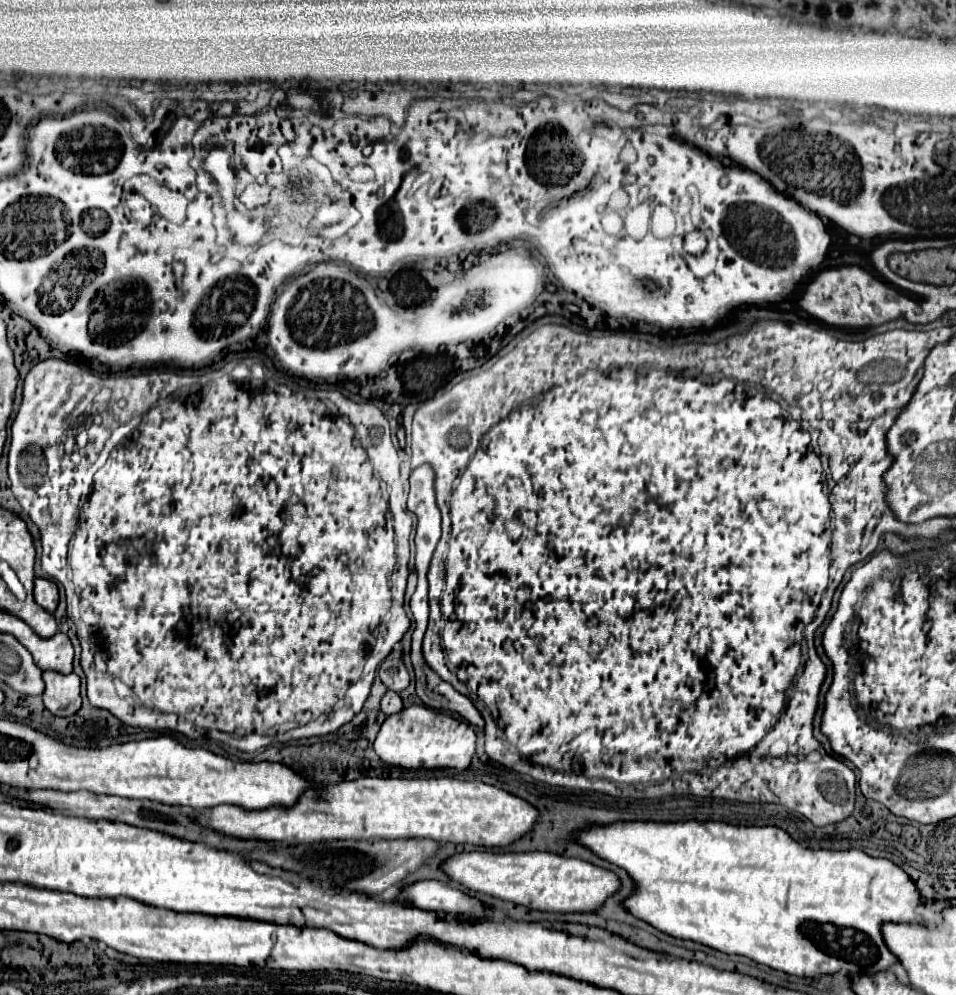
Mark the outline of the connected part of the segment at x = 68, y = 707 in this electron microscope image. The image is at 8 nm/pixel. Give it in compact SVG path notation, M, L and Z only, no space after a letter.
M44 672L44 706L54 716L72 716L80 708L80 678L76 674Z

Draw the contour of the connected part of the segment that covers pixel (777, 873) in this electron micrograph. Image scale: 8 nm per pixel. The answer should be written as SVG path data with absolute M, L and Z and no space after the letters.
M616 822L610 826L594 826L588 832L582 832L578 836L580 844L590 848L596 856L624 868L636 882L636 894L624 902L624 906L640 920L652 924L654 928L682 940L694 940L704 946L716 948L724 954L740 954L748 956L754 962L766 964L774 970L782 970L786 974L802 976L802 978L816 978L824 974L876 974L890 970L892 964L898 964L898 958L888 950L884 936L882 936L882 924L884 922L916 922L916 924L928 924L916 910L924 906L924 900L920 896L918 886L912 882L912 878L894 862L886 858L872 858L860 850L846 850L846 852L830 852L830 850L808 850L794 842L782 828L776 826L762 826L762 828L746 828L746 826L732 826L724 822Z

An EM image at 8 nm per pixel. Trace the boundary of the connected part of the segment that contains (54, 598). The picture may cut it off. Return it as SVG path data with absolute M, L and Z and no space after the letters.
M36 578L34 580L34 600L38 606L42 606L46 612L54 612L58 606L58 588L52 580Z

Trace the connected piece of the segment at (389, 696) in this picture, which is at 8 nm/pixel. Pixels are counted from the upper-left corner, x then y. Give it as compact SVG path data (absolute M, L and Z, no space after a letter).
M388 690L388 692L384 694L384 698L382 698L380 708L382 708L382 712L384 712L386 716L396 714L396 712L402 710L402 700L400 700L400 696L398 696L396 692L390 692L390 690Z

